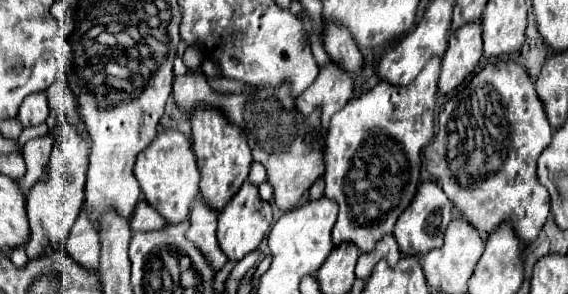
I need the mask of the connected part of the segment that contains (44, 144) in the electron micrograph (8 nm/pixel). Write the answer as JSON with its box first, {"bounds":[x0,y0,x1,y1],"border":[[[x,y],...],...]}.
{"bounds":[21,130,55,192],"border":[[[49,130],[45,136],[35,138],[35,140],[29,140],[29,142],[23,146],[23,158],[25,158],[25,162],[27,162],[27,174],[25,174],[25,178],[21,180],[23,192],[29,192],[29,190],[33,188],[33,184],[39,180],[39,176],[41,176],[41,172],[43,172],[43,166],[49,162],[53,138],[55,138],[55,132]]]}

